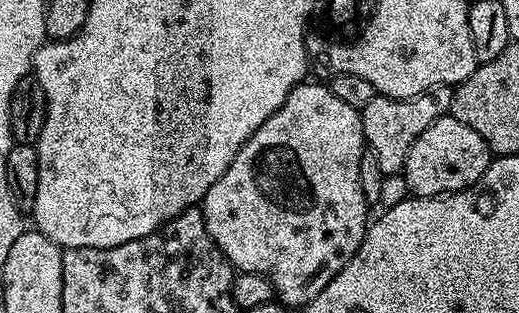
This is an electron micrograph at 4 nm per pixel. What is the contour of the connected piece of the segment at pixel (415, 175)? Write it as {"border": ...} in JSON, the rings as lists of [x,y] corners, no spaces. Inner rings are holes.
{"border":[[[451,113],[435,119],[425,131],[410,145],[410,153],[406,157],[406,165],[402,174],[408,182],[408,190],[413,196],[431,199],[438,195],[453,195],[456,191],[464,191],[474,185],[486,173],[488,164],[494,156],[488,150],[486,141],[470,129],[470,125],[462,125]]]}

